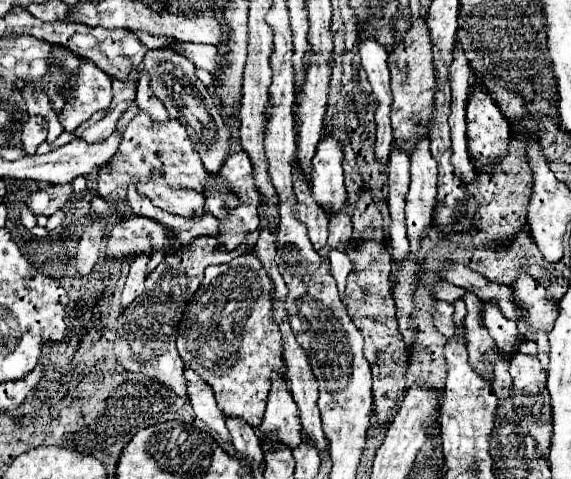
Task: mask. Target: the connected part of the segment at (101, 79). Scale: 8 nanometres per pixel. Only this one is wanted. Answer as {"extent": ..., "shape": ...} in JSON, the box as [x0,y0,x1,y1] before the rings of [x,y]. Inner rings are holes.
{"extent":[62,59,112,133],"shape":[[[84,59],[78,75],[66,87],[66,105],[62,109],[62,127],[72,133],[80,123],[88,121],[96,111],[110,107],[112,79],[94,63]]]}

